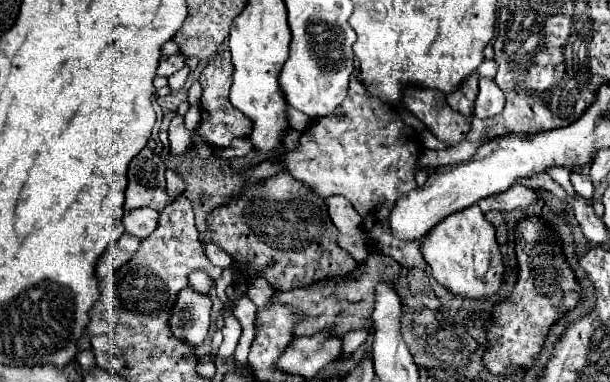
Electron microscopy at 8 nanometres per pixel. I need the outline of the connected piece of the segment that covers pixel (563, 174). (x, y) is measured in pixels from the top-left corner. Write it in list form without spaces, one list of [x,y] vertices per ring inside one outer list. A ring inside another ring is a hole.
[[[554,167],[551,168],[547,174],[557,182],[570,196],[576,196],[576,192],[574,191],[571,181],[570,181],[570,172],[567,169]]]

